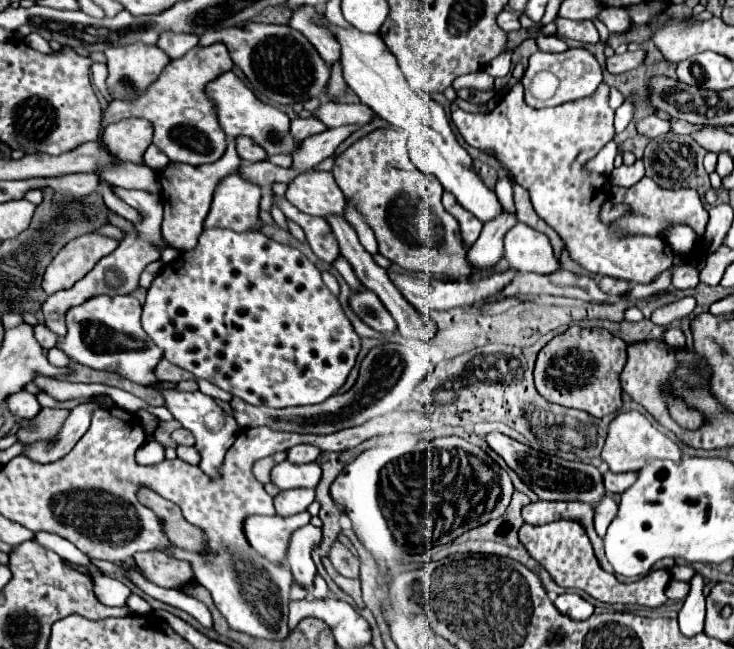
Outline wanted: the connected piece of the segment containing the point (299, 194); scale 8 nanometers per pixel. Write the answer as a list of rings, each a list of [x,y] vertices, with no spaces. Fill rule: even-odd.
[[[302,172],[288,184],[286,200],[300,212],[328,218],[332,214],[344,216],[346,200],[330,172]]]

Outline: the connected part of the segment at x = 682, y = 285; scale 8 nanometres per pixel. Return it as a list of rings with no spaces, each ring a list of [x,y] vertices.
[[[684,264],[684,266],[674,268],[674,278],[672,278],[674,288],[686,290],[686,288],[694,288],[698,282],[700,282],[698,280],[698,272],[690,264]]]

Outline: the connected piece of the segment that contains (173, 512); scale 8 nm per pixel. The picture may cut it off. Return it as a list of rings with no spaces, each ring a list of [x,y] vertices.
[[[140,488],[138,492],[140,504],[156,512],[162,521],[162,529],[173,546],[188,551],[201,552],[206,548],[202,542],[202,532],[184,519],[180,508],[172,504],[170,500],[164,500],[162,496],[156,496],[156,492],[148,492],[148,488]]]

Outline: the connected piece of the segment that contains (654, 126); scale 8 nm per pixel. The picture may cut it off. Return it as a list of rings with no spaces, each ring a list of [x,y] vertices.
[[[646,116],[646,118],[636,122],[636,132],[640,136],[644,136],[644,138],[650,138],[650,140],[656,138],[658,134],[668,132],[668,128],[670,128],[670,124],[660,120],[660,118],[656,118],[656,116]]]

